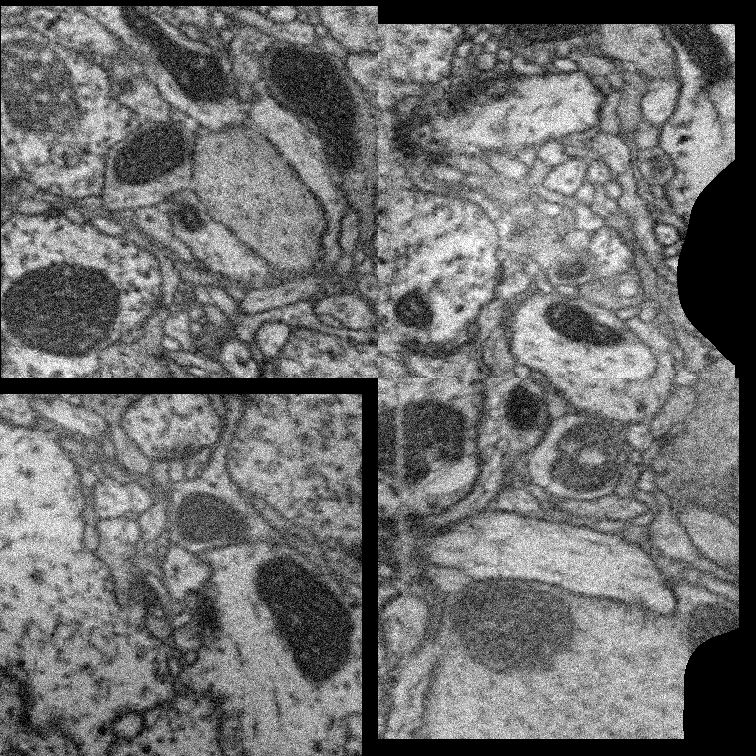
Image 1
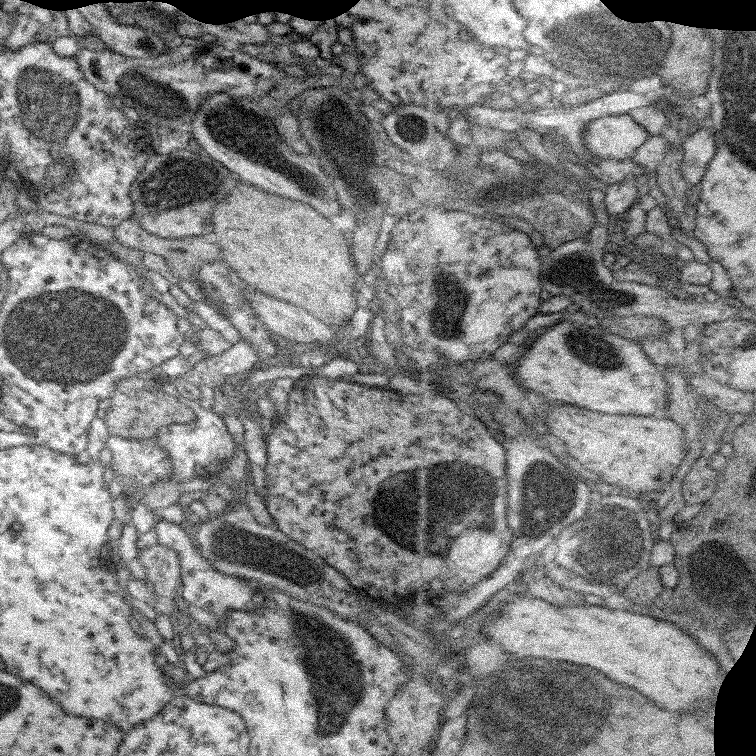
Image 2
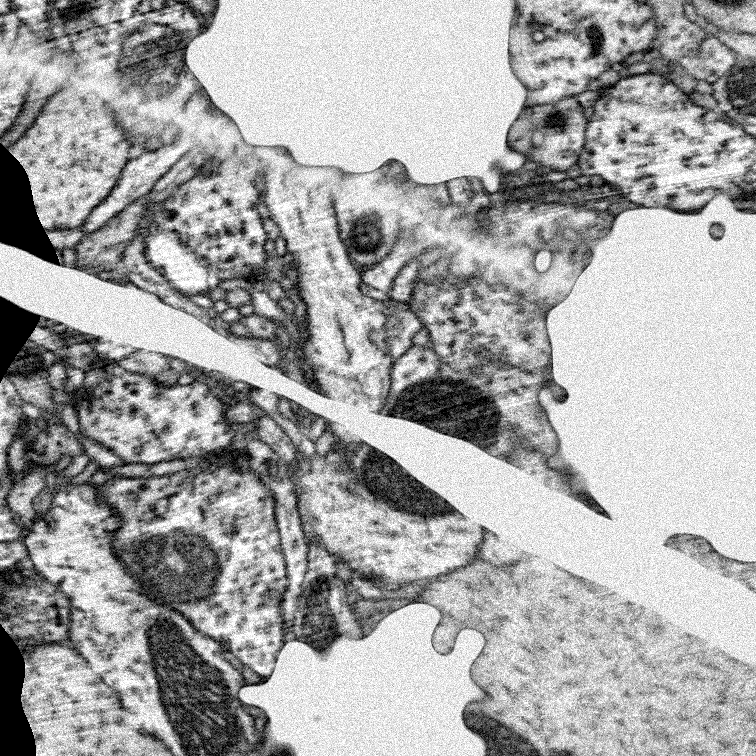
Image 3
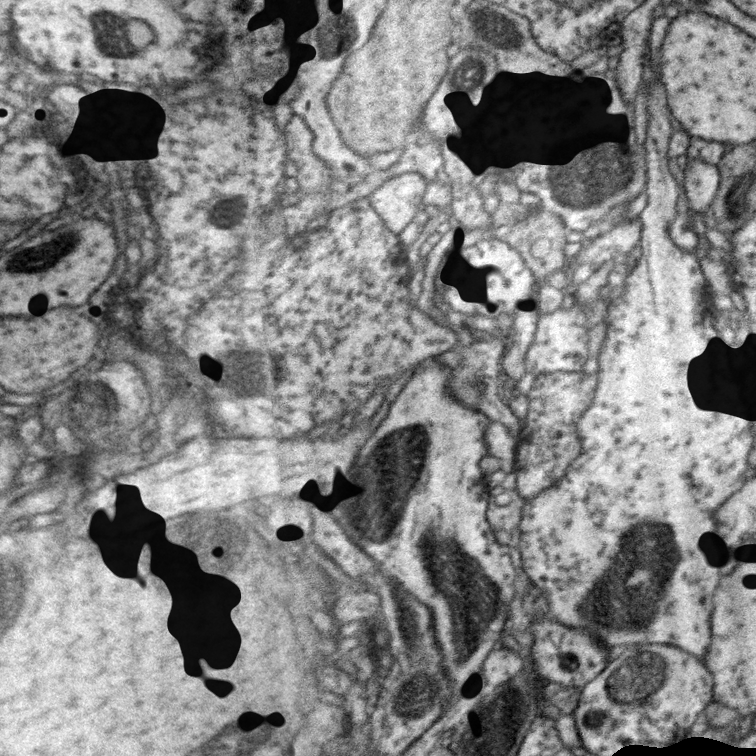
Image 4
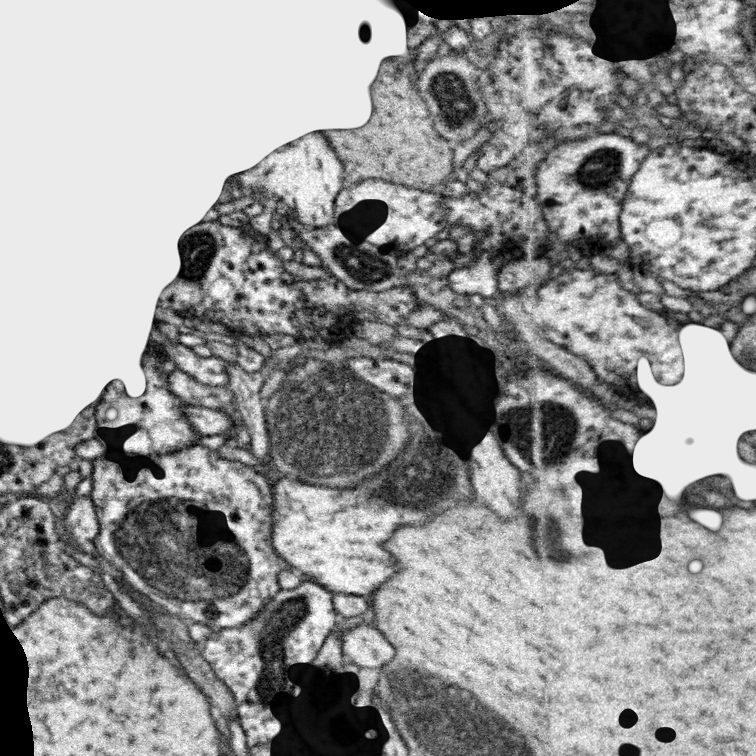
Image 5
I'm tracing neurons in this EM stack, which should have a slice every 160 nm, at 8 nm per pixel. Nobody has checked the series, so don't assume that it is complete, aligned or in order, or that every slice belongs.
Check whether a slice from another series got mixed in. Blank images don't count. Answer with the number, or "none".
none

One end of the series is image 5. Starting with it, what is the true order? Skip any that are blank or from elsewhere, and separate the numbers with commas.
5, 3, 4, 1, 2

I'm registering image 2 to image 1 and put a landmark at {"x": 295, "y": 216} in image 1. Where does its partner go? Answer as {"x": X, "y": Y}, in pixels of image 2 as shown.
{"x": 311, "y": 256}

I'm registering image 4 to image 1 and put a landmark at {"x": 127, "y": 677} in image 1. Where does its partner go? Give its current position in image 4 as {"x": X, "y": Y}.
{"x": 567, "y": 532}

